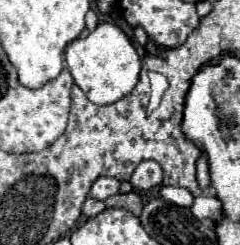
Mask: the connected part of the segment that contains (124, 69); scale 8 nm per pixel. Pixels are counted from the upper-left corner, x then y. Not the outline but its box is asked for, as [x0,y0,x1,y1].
[65,24,141,104]

